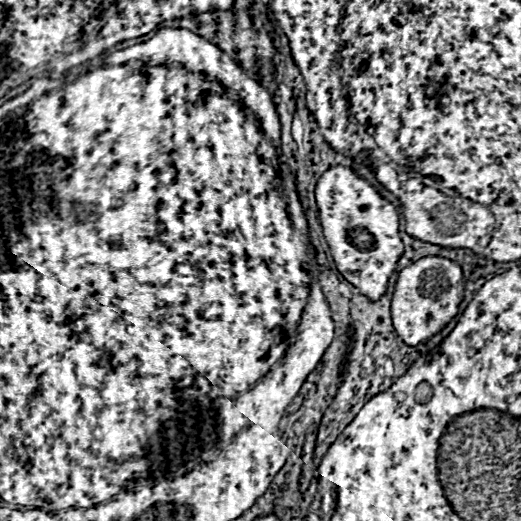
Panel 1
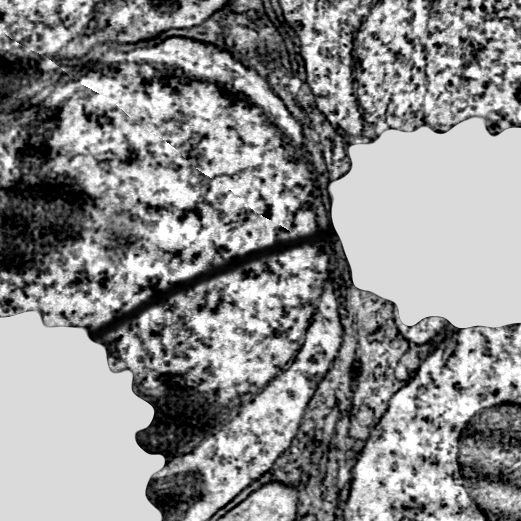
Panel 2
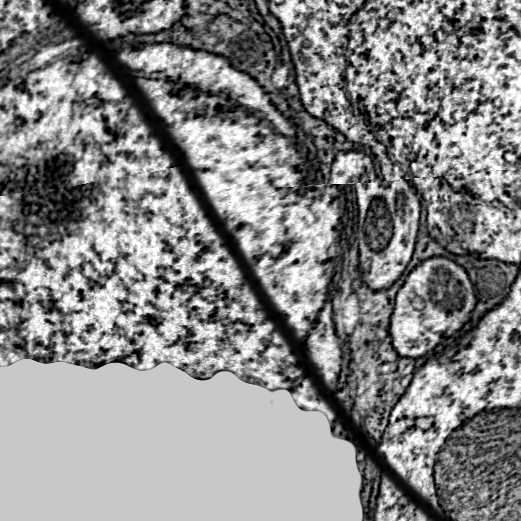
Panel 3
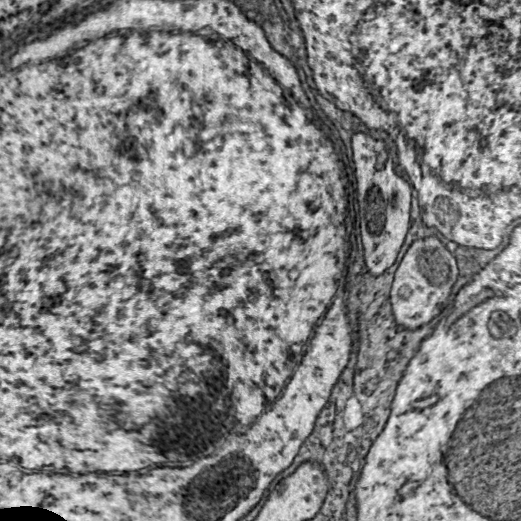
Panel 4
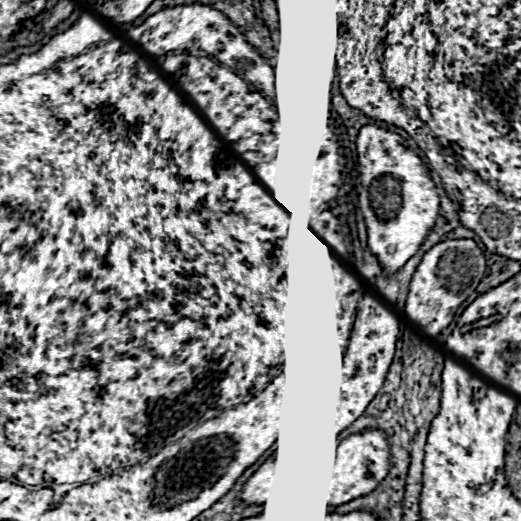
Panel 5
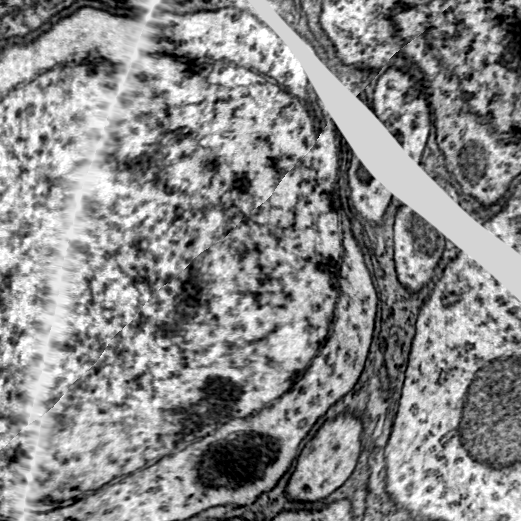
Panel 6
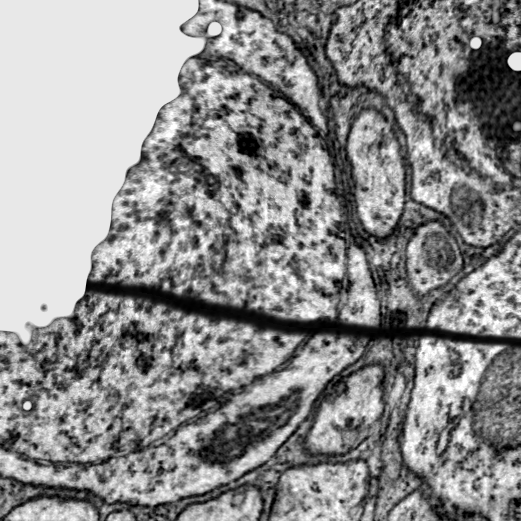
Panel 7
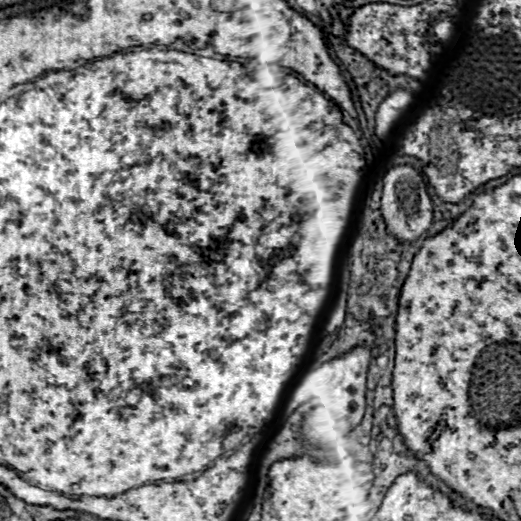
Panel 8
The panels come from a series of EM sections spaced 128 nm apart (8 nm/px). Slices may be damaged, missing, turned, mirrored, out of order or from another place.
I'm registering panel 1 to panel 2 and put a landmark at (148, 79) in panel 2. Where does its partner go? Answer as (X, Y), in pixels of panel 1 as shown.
(142, 70)

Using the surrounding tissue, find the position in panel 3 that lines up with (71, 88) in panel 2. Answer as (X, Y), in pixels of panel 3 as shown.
(56, 60)

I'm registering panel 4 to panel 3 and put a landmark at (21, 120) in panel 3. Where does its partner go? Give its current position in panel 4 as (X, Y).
(25, 124)

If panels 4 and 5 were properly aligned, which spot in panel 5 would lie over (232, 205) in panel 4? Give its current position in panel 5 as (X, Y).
(190, 182)

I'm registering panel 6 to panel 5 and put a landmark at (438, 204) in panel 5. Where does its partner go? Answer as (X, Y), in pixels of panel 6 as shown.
(425, 156)

